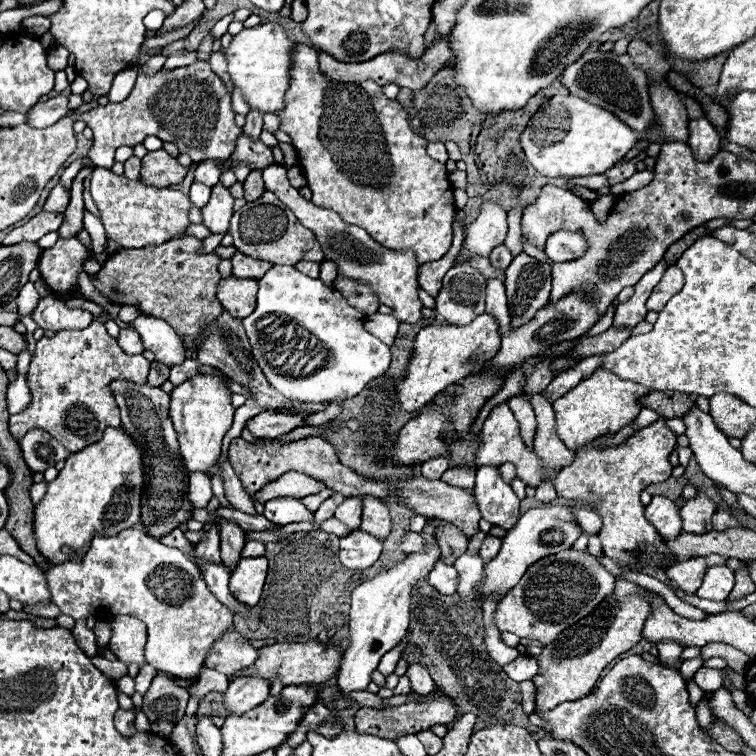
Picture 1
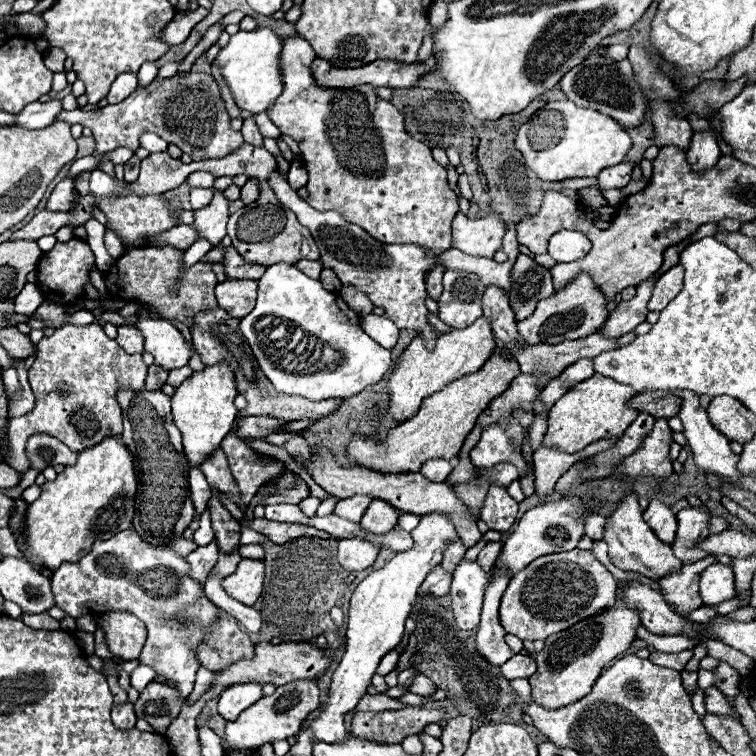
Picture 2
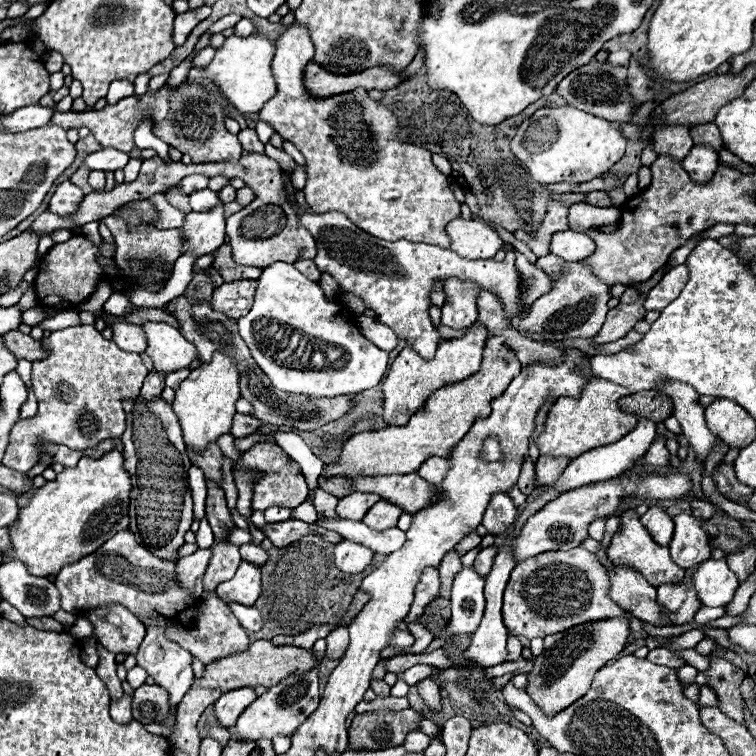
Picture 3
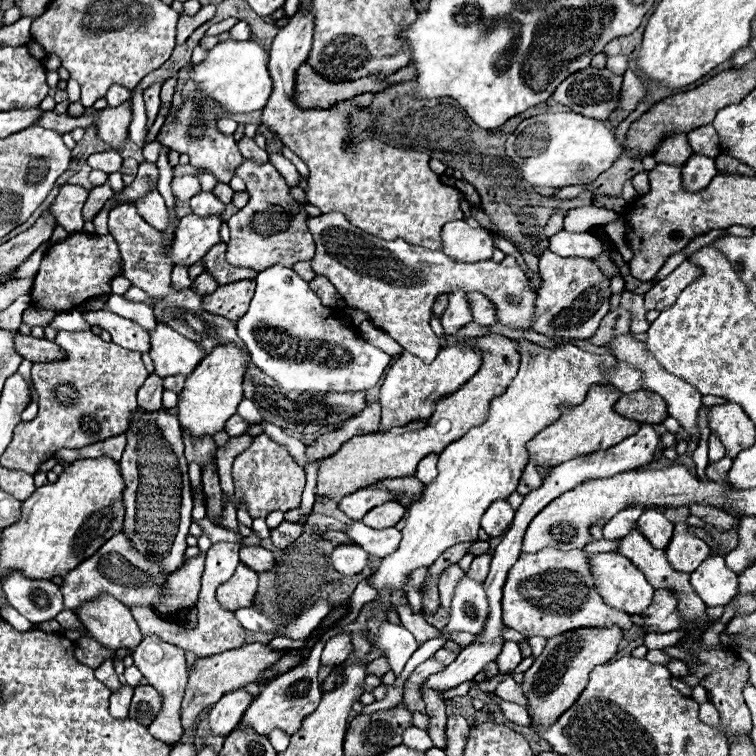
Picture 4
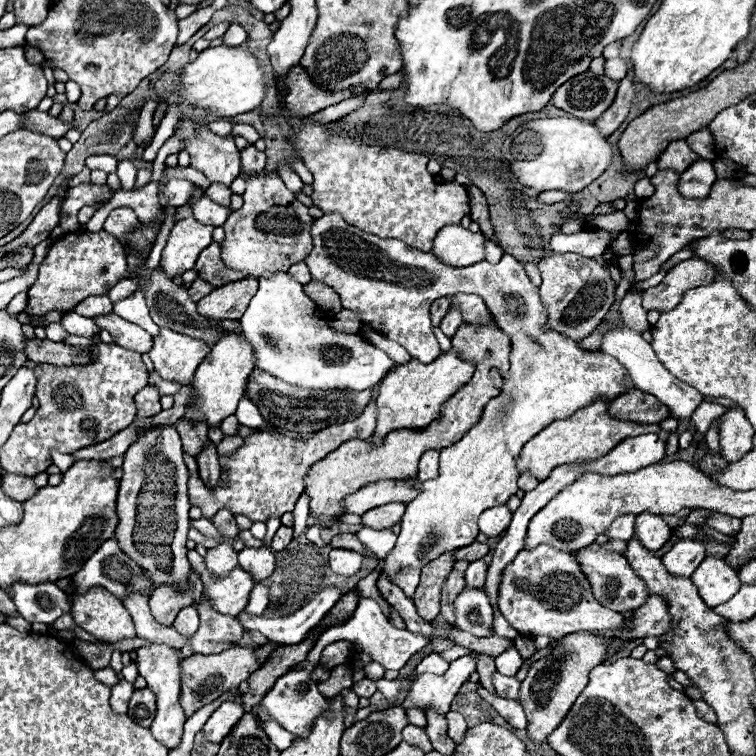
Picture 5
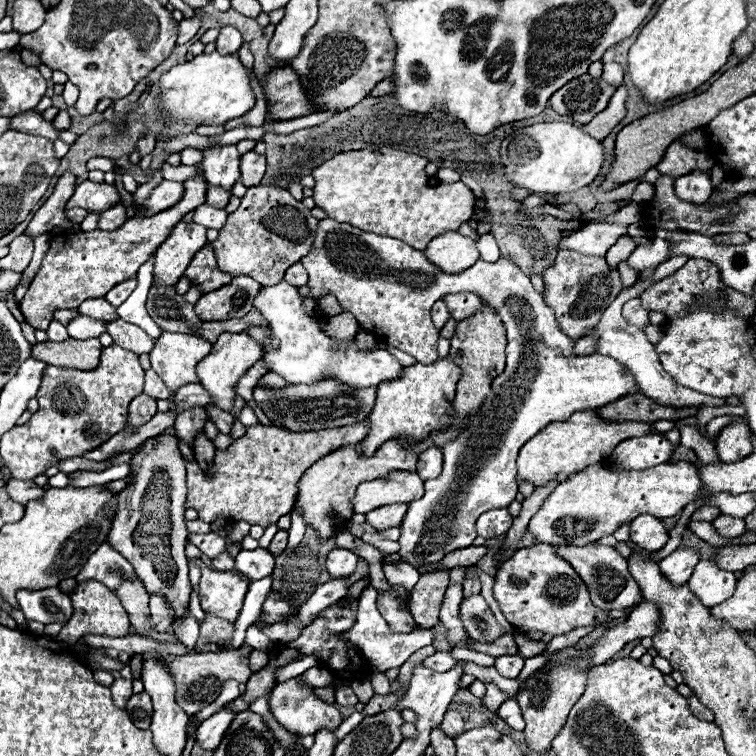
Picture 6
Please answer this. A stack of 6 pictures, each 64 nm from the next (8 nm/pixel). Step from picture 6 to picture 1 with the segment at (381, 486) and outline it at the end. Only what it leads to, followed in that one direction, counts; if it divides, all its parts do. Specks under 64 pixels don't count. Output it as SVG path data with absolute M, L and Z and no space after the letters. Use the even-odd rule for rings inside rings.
M352 496L346 498L338 508L336 508L336 518L340 518L348 528L356 530L360 526L360 516L362 516L362 498L364 496Z

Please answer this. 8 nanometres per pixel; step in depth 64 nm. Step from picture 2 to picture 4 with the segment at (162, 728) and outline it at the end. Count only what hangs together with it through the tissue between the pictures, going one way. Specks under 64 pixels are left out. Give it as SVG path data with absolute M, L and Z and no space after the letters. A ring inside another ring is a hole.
M136 686L134 698L130 704L130 718L142 726L150 726L156 714L160 712L162 696L152 686Z

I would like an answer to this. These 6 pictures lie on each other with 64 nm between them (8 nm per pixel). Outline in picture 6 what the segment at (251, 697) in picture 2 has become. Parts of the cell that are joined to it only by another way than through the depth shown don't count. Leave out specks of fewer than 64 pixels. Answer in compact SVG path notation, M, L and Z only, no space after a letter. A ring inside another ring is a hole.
M220 710L216 714L212 714L210 718L206 718L198 730L196 730L196 742L200 744L200 748L204 750L214 750L216 744L220 744L228 724L232 722L232 716L234 712L226 712L226 710Z

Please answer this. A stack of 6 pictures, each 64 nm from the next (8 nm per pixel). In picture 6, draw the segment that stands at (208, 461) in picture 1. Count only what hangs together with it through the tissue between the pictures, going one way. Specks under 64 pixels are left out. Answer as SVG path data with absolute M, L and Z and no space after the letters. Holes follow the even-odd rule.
M248 330L238 332L238 334L222 332L222 334L218 336L212 352L210 352L204 360L200 360L200 364L196 366L196 372L198 372L198 376L200 376L200 384L202 384L202 386L212 394L212 398L214 398L212 404L218 406L218 408L224 410L224 412L230 410L230 408L232 408L232 400L234 400L234 396L236 396L234 390L232 390L232 386L236 384L236 380L238 380L252 364L256 364L258 360L262 360L264 354L266 354L264 344L256 342L256 340L248 334Z

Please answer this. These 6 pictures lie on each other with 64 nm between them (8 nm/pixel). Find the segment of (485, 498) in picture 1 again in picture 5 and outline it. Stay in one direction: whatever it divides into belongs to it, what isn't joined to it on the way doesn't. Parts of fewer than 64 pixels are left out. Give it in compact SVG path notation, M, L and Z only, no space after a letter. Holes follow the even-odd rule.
M496 506L496 508L488 508L480 514L478 526L480 526L482 534L486 534L488 538L494 538L494 536L500 536L502 532L506 532L510 520L512 520L512 512L508 510L508 506Z

